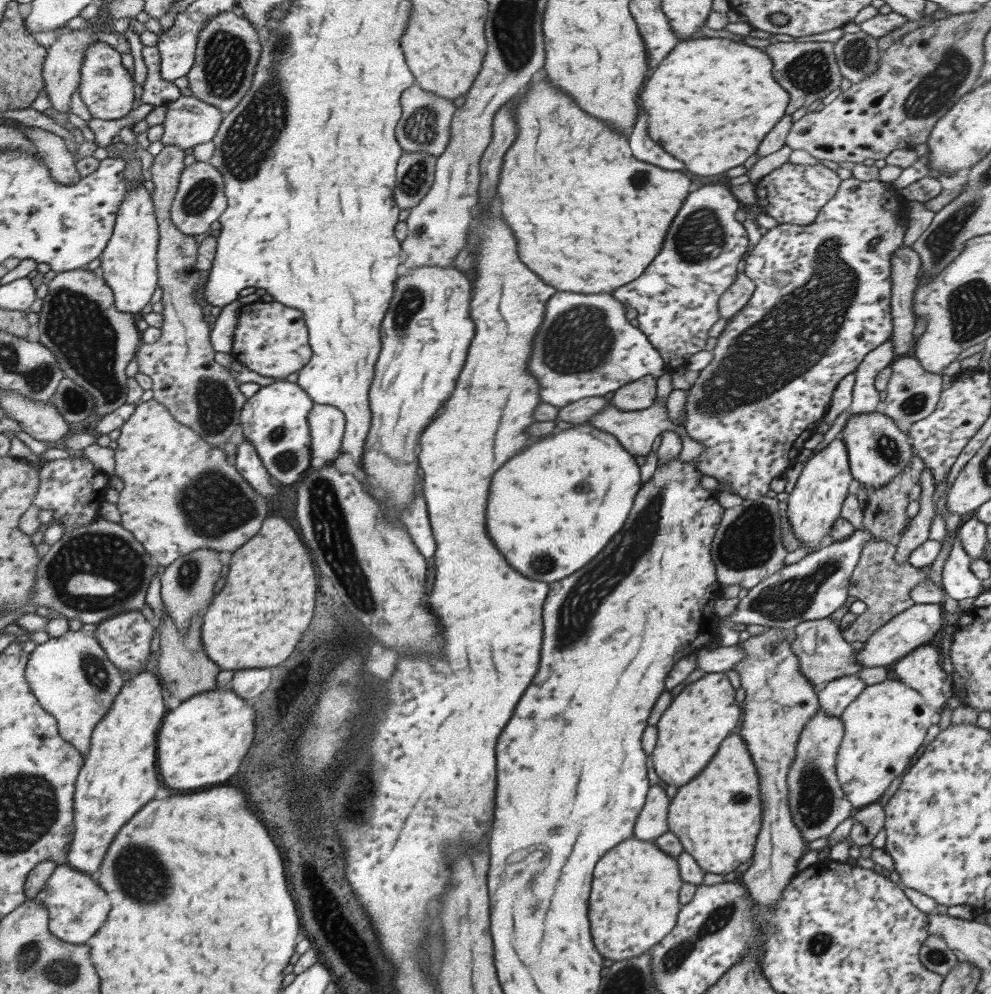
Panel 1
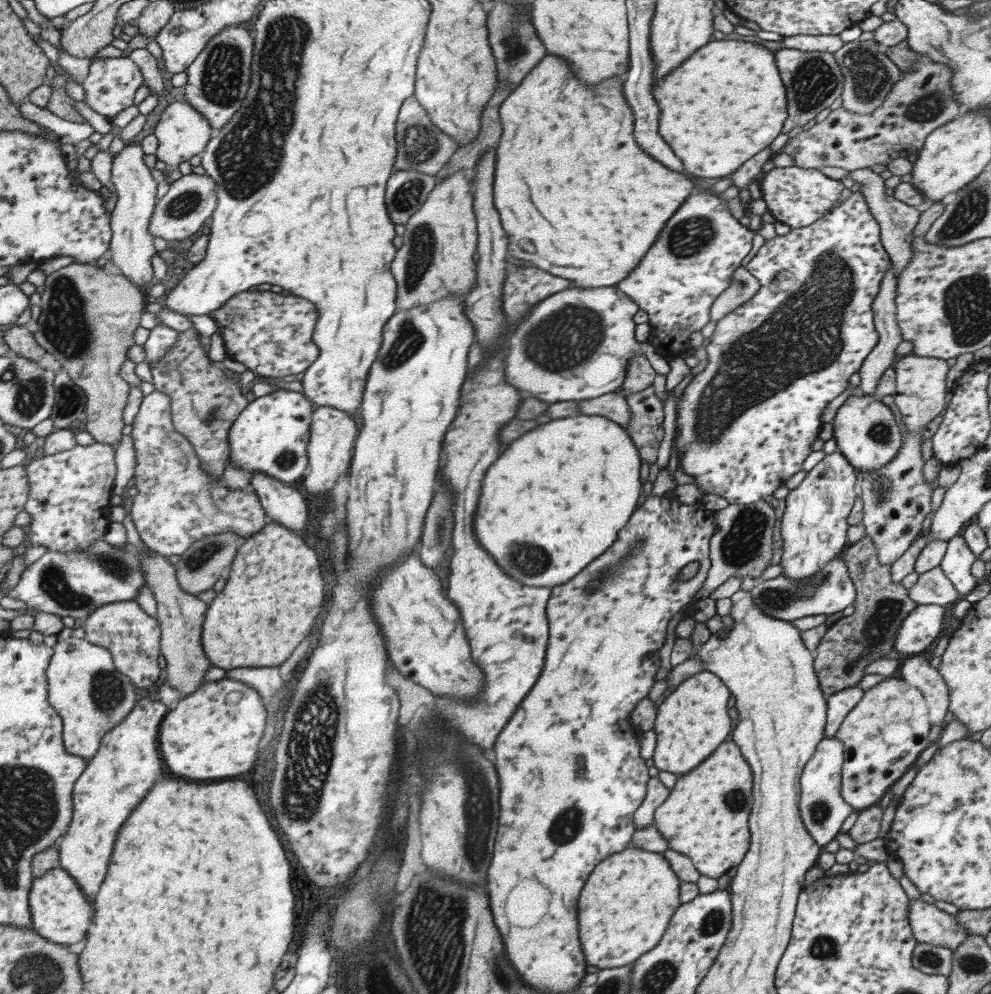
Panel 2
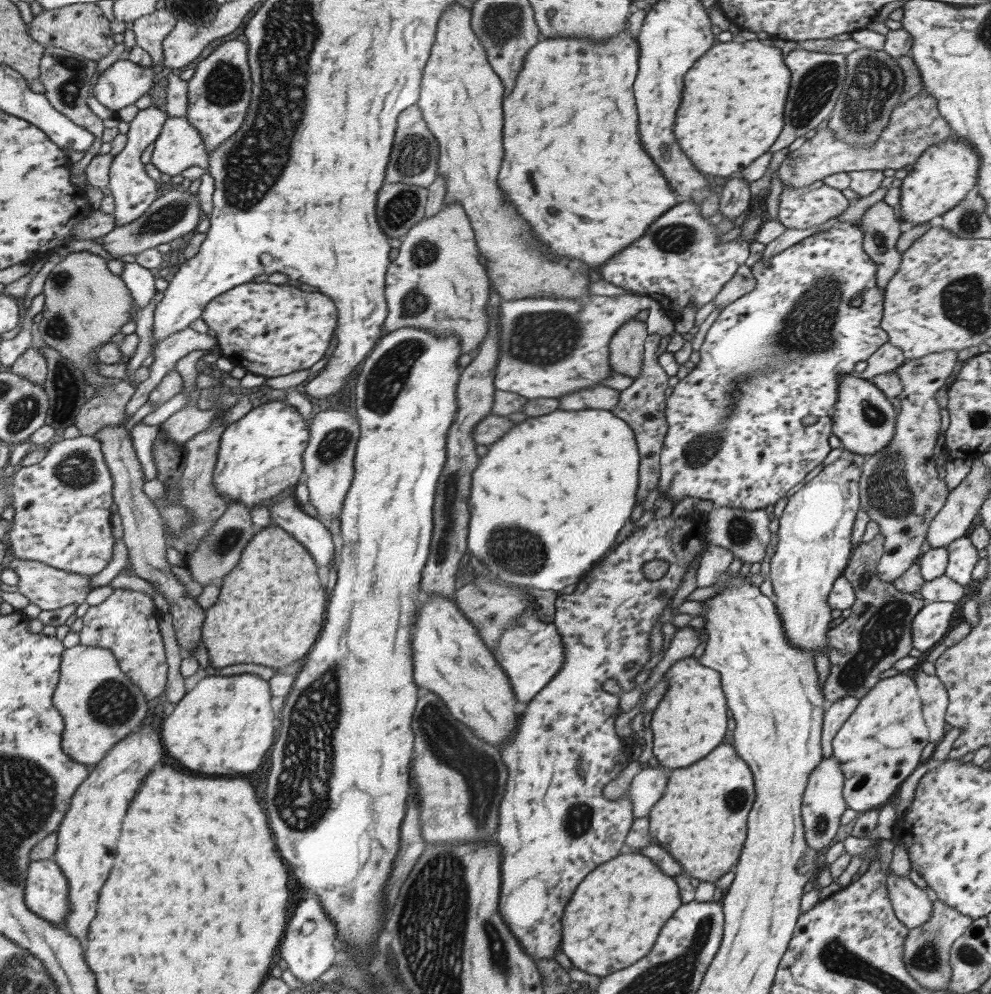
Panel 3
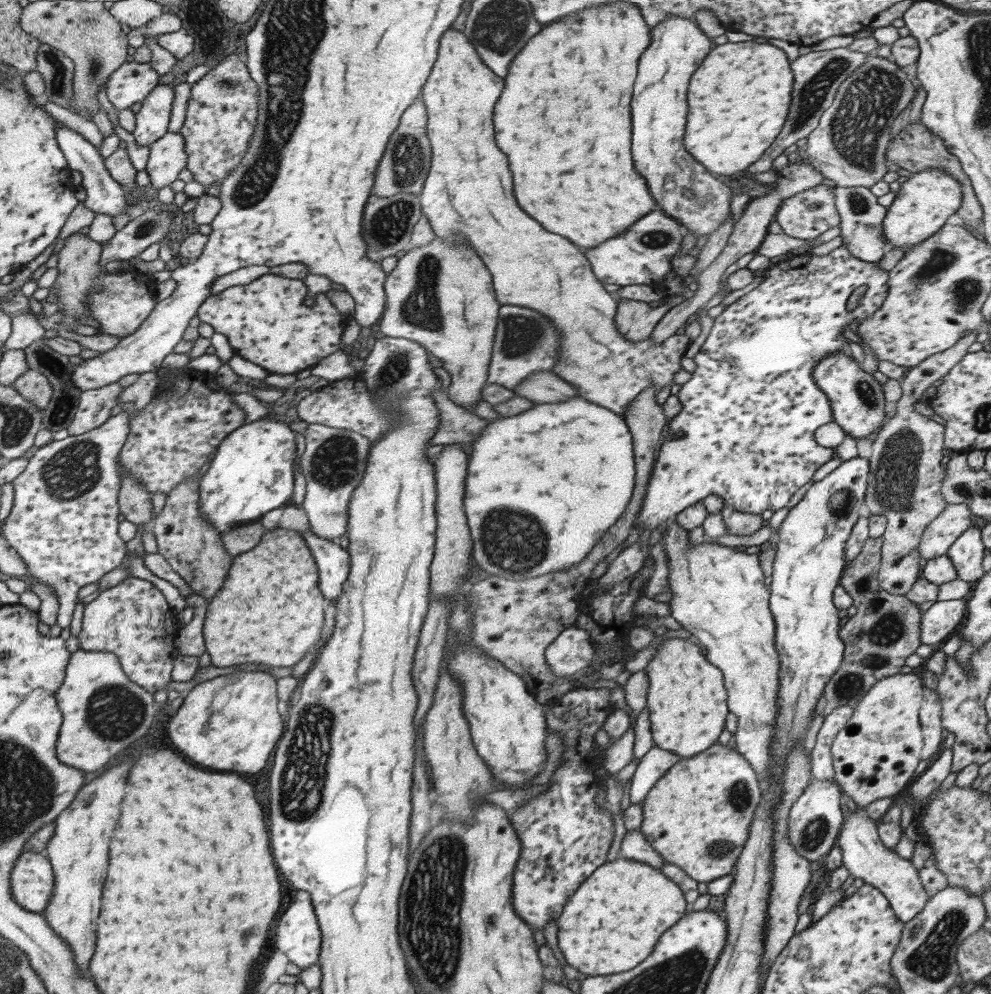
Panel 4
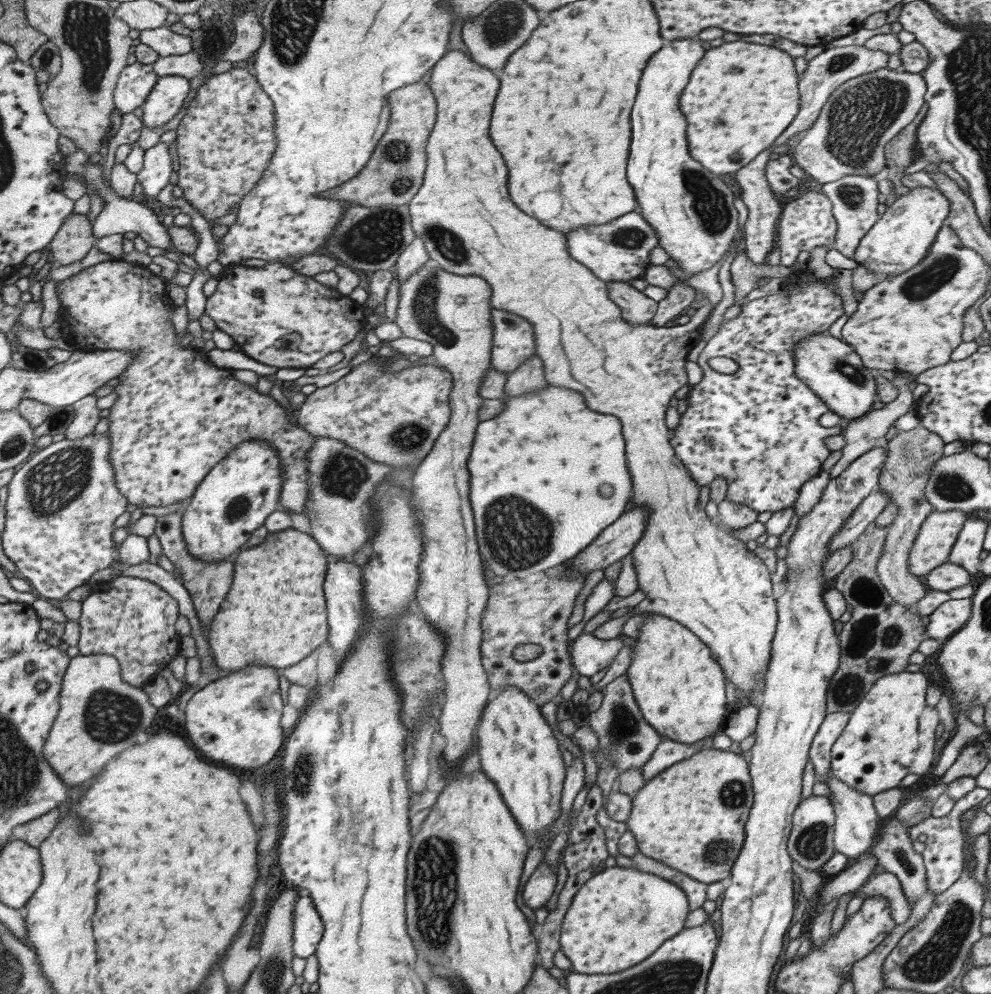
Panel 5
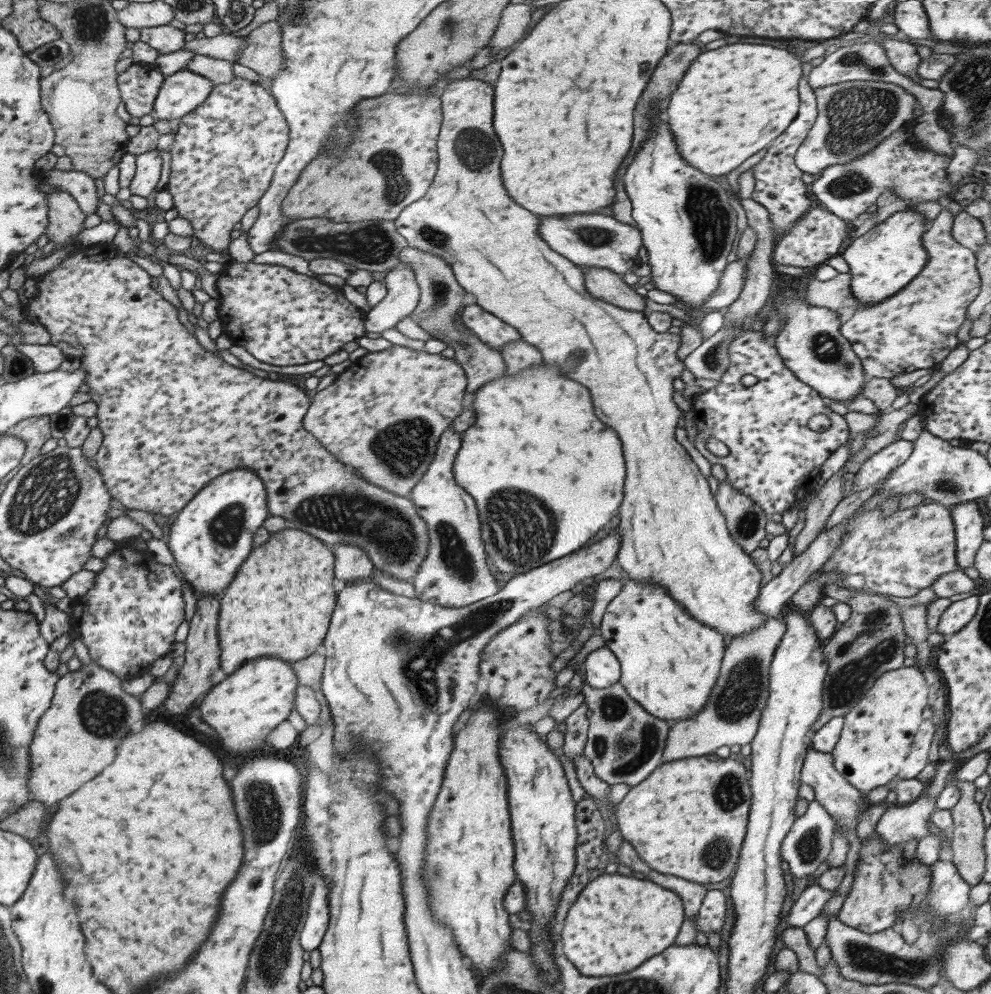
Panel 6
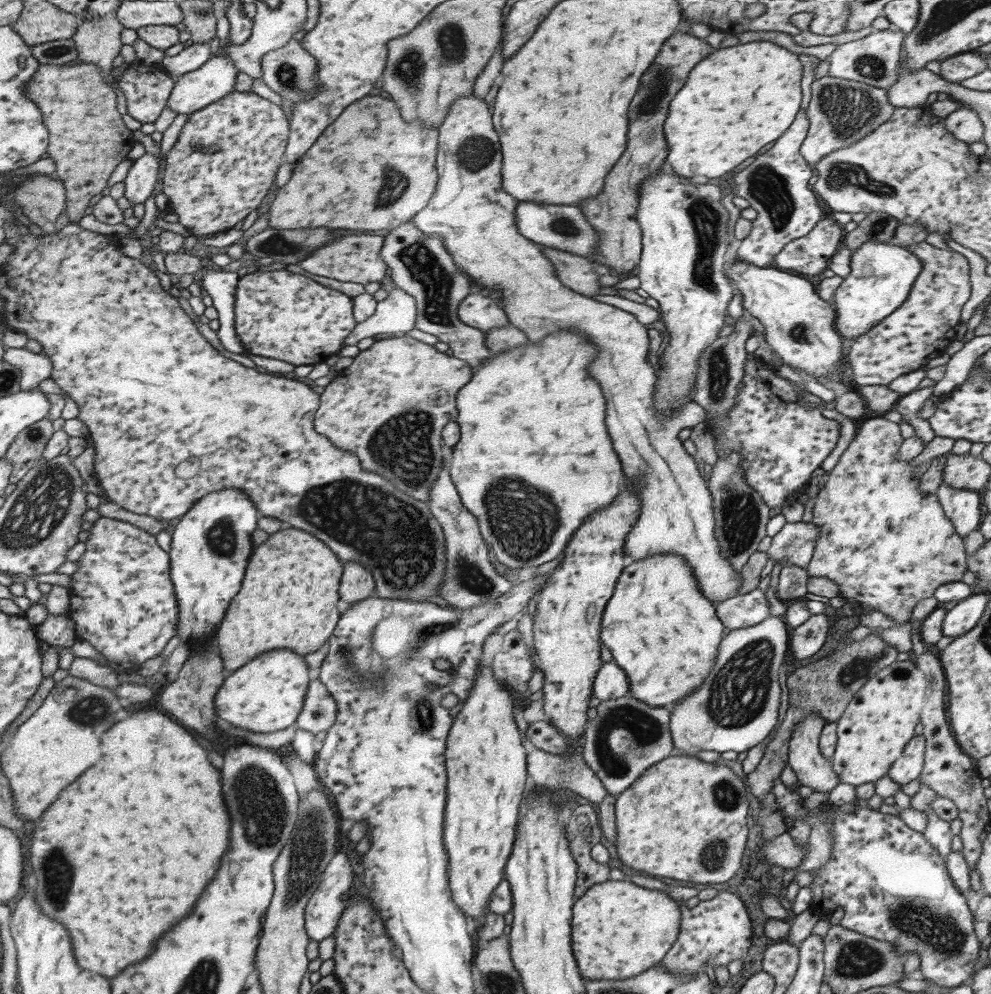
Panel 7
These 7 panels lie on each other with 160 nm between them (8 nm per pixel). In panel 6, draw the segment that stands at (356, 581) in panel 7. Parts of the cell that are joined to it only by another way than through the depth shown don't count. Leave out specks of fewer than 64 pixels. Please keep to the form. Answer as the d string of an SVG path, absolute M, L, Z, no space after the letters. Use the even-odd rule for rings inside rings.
M333 545L335 578L350 584L356 580L370 580L375 569L364 550L353 545Z

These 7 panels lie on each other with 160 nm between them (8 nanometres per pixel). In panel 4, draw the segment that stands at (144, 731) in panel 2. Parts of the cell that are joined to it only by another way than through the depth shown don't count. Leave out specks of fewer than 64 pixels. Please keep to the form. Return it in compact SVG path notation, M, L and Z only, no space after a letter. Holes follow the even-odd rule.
M129 760L109 768L99 778L76 792L73 802L53 820L54 829L43 854L53 871L53 890L42 915L49 928L62 938L73 953L77 971L89 978L88 963L95 942L95 920L99 914L101 884L107 870L107 846L119 818L119 802L123 798Z

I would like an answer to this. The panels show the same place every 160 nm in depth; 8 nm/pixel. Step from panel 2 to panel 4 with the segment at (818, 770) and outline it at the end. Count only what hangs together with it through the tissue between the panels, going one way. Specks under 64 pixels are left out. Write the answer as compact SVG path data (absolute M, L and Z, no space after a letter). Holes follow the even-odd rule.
M811 779L803 792L796 798L788 812L788 843L801 858L809 861L819 860L835 845L834 842L842 823L841 808L839 807L841 803L843 801L840 787L833 780Z

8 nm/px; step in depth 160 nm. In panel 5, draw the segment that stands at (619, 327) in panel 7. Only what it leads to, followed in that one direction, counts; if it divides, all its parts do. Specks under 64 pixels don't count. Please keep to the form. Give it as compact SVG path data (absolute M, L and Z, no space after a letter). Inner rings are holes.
M458 50L446 51L445 55L432 67L431 78L426 83L429 86L430 93L436 102L436 119L433 124L433 129L429 134L426 142L426 169L422 178L422 185L417 189L417 192L412 196L412 199L406 204L409 211L410 227L413 231L414 238L422 240L425 252L428 258L435 260L439 268L445 272L458 274L459 276L480 276L490 288L489 306L495 310L509 311L511 314L516 314L524 318L532 327L534 332L534 354L542 360L542 367L544 370L544 379L546 384L553 384L553 386L563 386L563 388L571 388L582 394L585 400L585 406L593 412L599 414L610 414L619 419L621 425L622 437L624 440L624 455L626 467L629 470L629 477L631 477L631 498L629 508L643 507L649 516L647 516L643 534L637 540L635 547L631 550L631 562L633 570L635 570L637 589L644 592L645 597L643 600L630 610L627 614L605 621L600 626L596 627L592 635L597 639L609 640L615 638L621 633L622 625L626 620L634 615L641 613L659 614L665 616L667 619L674 620L682 624L686 629L689 629L701 642L704 642L711 654L717 658L717 664L722 668L724 676L729 678L731 684L734 686L735 691L739 691L746 702L746 705L757 705L759 702L759 694L763 690L764 672L770 657L770 642L774 637L777 612L775 610L775 602L771 595L771 581L768 568L763 564L763 561L754 553L752 548L746 544L735 540L732 536L727 534L719 522L713 523L707 518L704 508L697 506L699 503L700 488L691 480L687 474L685 465L678 460L675 456L675 451L670 443L671 431L665 427L665 408L667 408L669 400L673 393L678 388L681 388L687 383L685 375L685 361L689 350L700 339L700 332L702 326L706 321L709 313L711 312L711 303L703 305L695 311L689 321L683 325L673 325L672 327L655 327L653 325L630 325L623 320L620 313L620 308L613 304L612 300L608 299L606 293L606 283L599 280L591 271L585 266L577 263L571 256L568 255L565 237L562 232L554 231L552 228L547 228L542 225L538 220L533 217L527 216L521 212L509 198L507 190L507 170L505 164L499 156L499 152L493 148L491 139L488 134L490 116L492 113L492 106L498 89L497 73L489 69L481 67L479 64L471 61L468 53L463 53Z

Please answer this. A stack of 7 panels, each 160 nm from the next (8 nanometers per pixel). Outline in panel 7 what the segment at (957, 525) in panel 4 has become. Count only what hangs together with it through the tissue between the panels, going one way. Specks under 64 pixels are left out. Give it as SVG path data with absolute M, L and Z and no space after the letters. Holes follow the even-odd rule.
M883 416L872 417L865 420L856 430L855 437L848 444L847 448L839 456L836 464L831 472L827 474L825 484L821 486L814 500L813 510L811 510L811 521L819 531L819 536L814 542L814 548L810 561L804 568L806 576L827 578L838 586L838 594L842 594L839 599L840 604L847 604L857 609L858 613L868 613L869 611L881 612L889 617L889 622L894 621L894 624L905 625L911 615L913 606L920 600L932 596L933 591L948 582L957 582L961 580L963 572L966 570L966 552L964 551L964 542L961 537L957 536L957 532L951 521L944 516L939 502L937 502L936 494L921 494L917 490L919 485L919 477L913 477L913 469L909 465L909 461L900 461L896 457L899 445L904 439L899 435L899 425L891 421L887 421Z

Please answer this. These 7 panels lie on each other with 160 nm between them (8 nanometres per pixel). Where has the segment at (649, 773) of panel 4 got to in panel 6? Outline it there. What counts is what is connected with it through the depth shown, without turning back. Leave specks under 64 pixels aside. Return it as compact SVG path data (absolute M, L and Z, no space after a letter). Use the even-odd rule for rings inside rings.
M771 617L752 631L730 640L724 648L716 683L701 710L669 725L661 755L663 763L708 755L721 746L750 744L768 697L769 663L784 632L784 622Z

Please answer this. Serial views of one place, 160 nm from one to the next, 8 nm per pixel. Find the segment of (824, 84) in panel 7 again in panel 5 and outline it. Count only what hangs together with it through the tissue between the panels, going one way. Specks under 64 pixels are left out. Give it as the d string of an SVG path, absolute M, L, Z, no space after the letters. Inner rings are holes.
M879 69L846 80L821 107L813 126L794 147L794 164L819 184L845 175L884 174L884 146L924 109L926 86L919 74Z

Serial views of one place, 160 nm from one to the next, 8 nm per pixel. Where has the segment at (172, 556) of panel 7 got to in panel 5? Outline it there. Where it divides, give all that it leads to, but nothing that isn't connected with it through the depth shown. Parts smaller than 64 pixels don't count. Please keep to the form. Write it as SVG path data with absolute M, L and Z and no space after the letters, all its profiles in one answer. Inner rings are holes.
M243 440L209 470L182 508L181 539L191 556L203 562L233 556L249 534L279 509L283 480L277 453L267 440Z

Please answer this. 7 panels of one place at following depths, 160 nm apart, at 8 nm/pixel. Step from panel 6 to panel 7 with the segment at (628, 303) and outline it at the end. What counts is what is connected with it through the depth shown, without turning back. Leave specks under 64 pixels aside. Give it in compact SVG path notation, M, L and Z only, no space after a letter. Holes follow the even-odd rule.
M539 245L540 251L548 257L553 265L556 277L567 288L585 297L597 294L597 279L600 277L594 272L595 263L589 258L574 255L568 252L558 251Z

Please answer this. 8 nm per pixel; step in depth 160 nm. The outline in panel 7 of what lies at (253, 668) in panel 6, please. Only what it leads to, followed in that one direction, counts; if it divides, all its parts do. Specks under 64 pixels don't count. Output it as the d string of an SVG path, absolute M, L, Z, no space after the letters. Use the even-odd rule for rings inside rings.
M271 650L259 654L223 680L215 694L215 712L229 724L249 728L253 732L273 732L287 728L294 724L293 720L300 713L309 681L314 676L304 656L289 650Z

